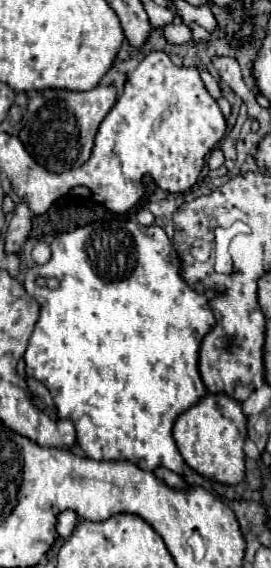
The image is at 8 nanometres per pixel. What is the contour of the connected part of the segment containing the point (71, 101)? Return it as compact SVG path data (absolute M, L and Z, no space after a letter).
M97 85L89 91L69 89L43 89L37 91L27 105L21 119L19 139L27 153L47 171L63 173L81 167L91 157L95 133L117 101L117 89L113 85Z

